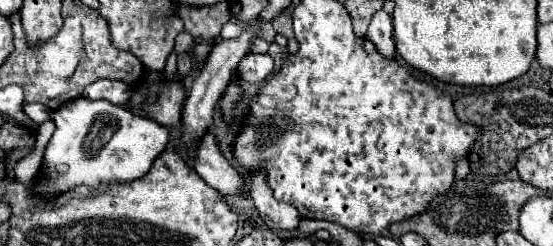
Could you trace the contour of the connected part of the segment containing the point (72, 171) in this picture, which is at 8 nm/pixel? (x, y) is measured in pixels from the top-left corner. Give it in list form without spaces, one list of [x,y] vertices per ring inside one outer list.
[[[83,96],[69,100],[53,110],[53,122],[57,128],[45,148],[41,180],[39,188],[35,188],[41,196],[59,196],[77,184],[97,188],[97,184],[137,180],[151,168],[169,142],[167,128],[107,100],[89,100]]]

